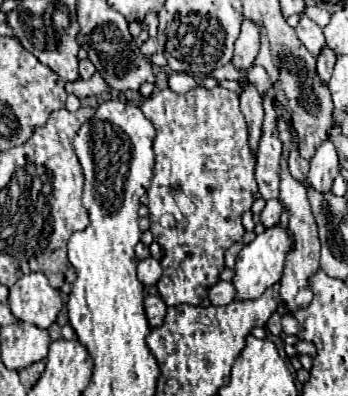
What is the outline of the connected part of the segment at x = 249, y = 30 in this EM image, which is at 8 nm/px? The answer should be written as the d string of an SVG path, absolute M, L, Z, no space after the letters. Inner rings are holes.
M242 20L242 30L240 36L236 38L234 44L234 56L232 56L232 64L240 70L240 72L248 72L254 64L254 58L258 54L260 48L260 40L258 40L258 26L250 20Z

